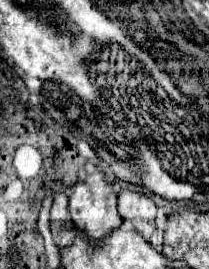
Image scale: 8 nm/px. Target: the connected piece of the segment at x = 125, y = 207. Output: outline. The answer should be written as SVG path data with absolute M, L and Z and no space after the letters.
M121 189L119 197L119 215L123 219L131 219L133 227L149 239L151 233L155 231L155 215L157 215L157 205L151 197L137 193L133 189Z

